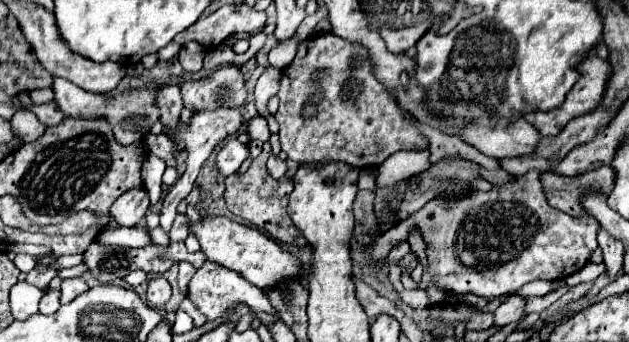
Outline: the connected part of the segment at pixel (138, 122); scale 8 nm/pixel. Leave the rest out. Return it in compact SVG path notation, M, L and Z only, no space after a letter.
M54 78L52 80L52 90L54 90L54 102L60 108L60 112L64 116L70 118L104 118L114 132L114 140L120 146L130 146L138 140L144 140L152 126L158 122L160 118L160 110L156 106L156 98L158 92L164 84L144 84L140 88L130 88L126 92L120 94L96 94L96 92L88 92L64 78Z

